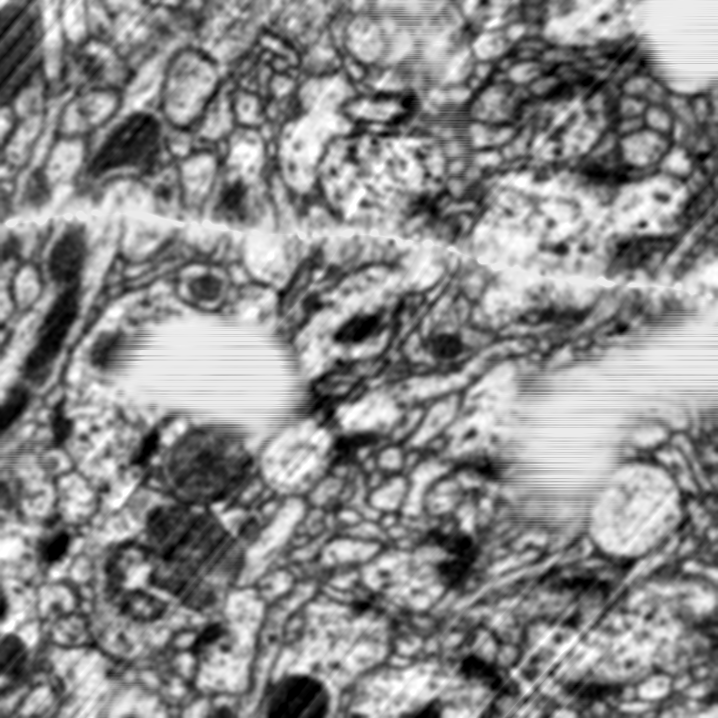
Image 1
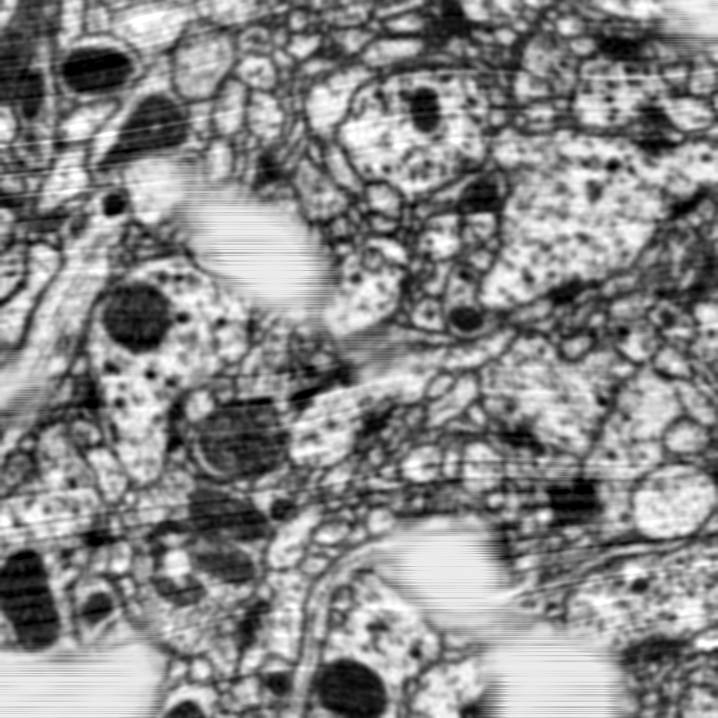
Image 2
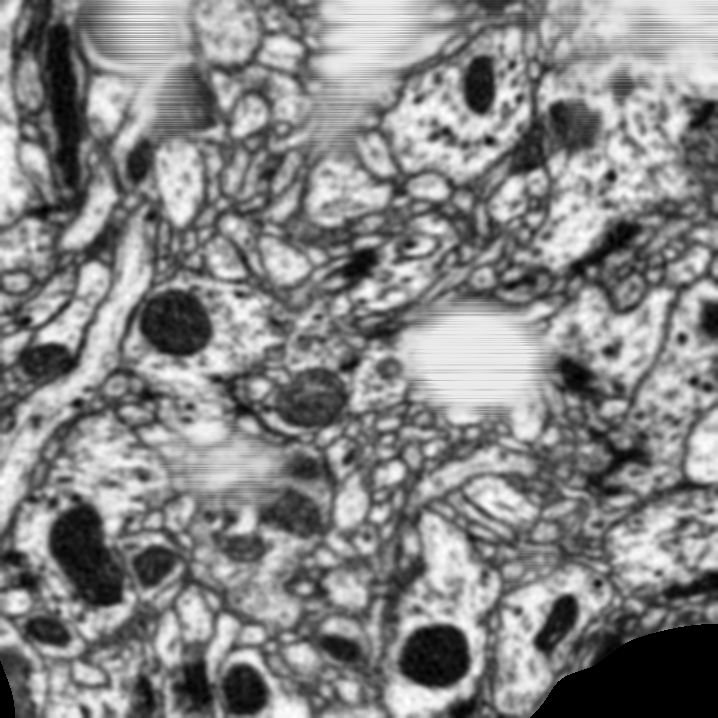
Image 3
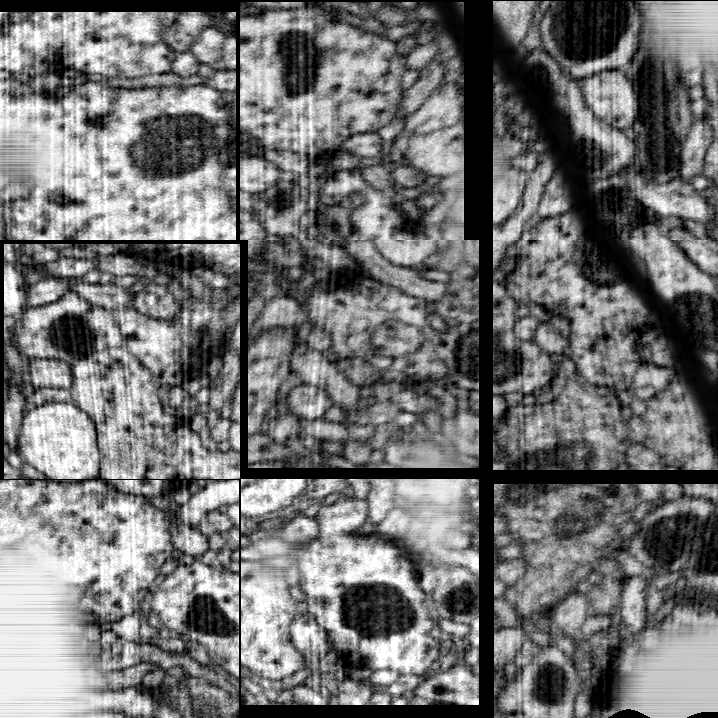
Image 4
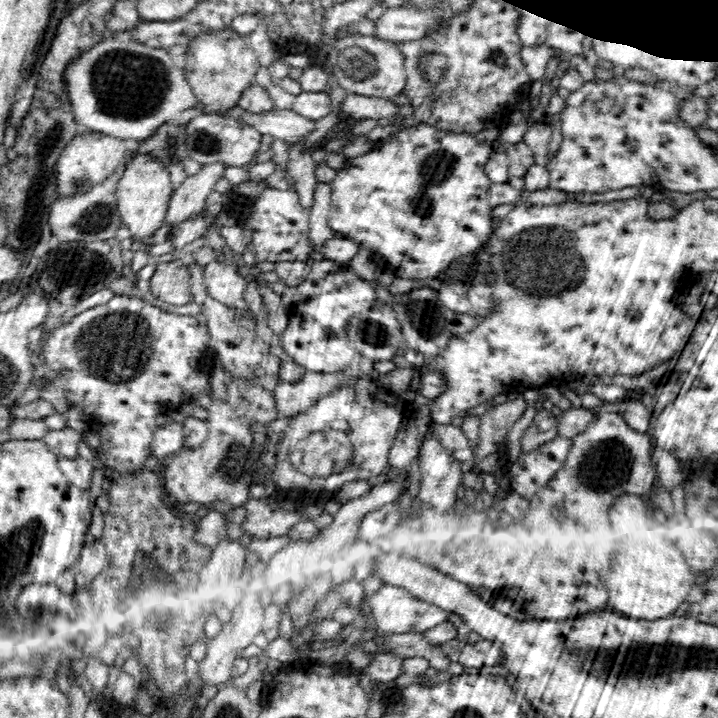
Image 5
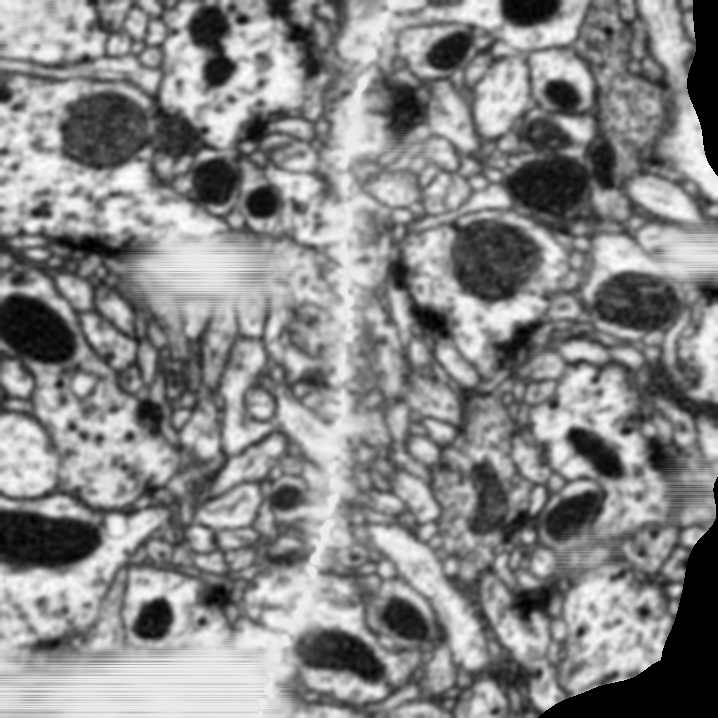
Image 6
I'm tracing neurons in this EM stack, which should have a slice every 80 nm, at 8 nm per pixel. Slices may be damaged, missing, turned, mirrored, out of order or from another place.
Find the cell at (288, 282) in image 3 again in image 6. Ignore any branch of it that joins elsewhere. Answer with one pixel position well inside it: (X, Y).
(399, 189)

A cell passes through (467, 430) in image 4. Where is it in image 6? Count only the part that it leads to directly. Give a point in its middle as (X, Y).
(420, 499)

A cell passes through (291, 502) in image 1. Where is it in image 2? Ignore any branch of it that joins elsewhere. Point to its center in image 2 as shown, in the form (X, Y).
(288, 543)

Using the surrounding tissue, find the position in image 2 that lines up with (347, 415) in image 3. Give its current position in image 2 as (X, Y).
(277, 468)

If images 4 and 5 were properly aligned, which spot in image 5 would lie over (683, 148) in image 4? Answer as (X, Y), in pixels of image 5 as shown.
(13, 208)

